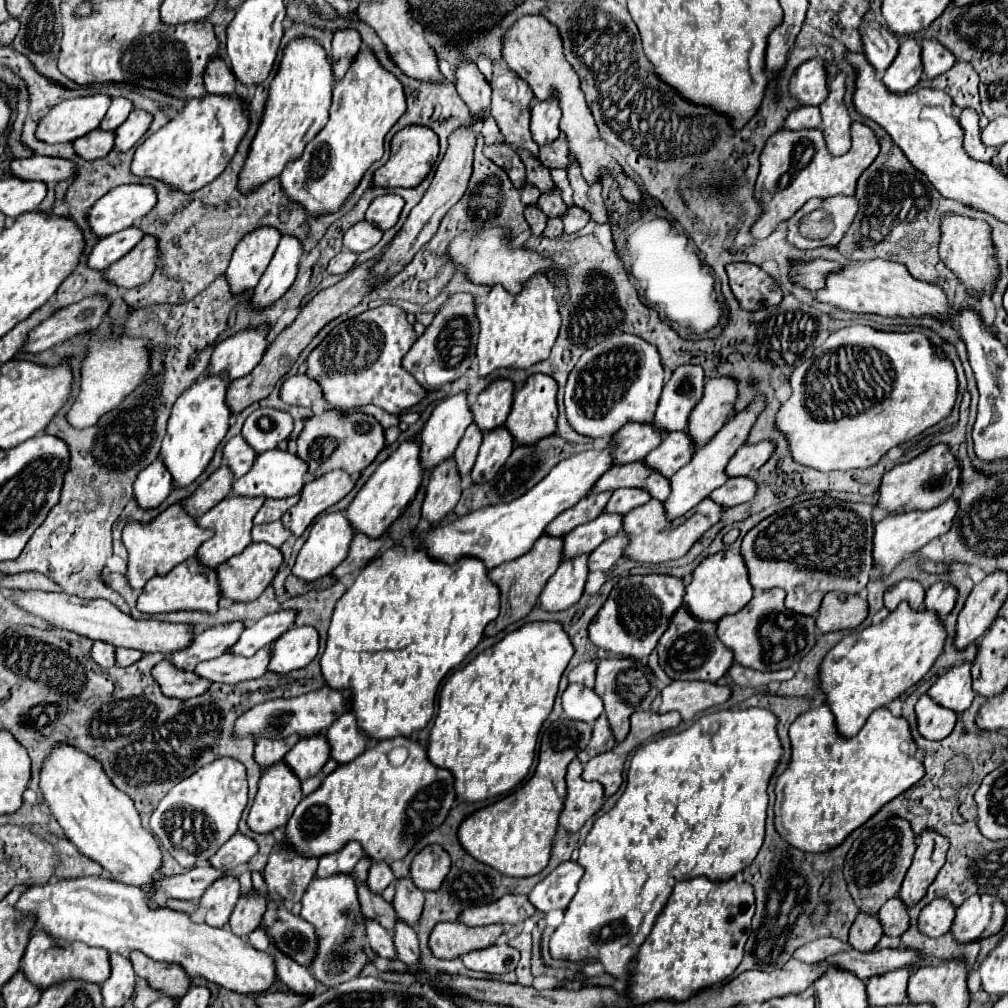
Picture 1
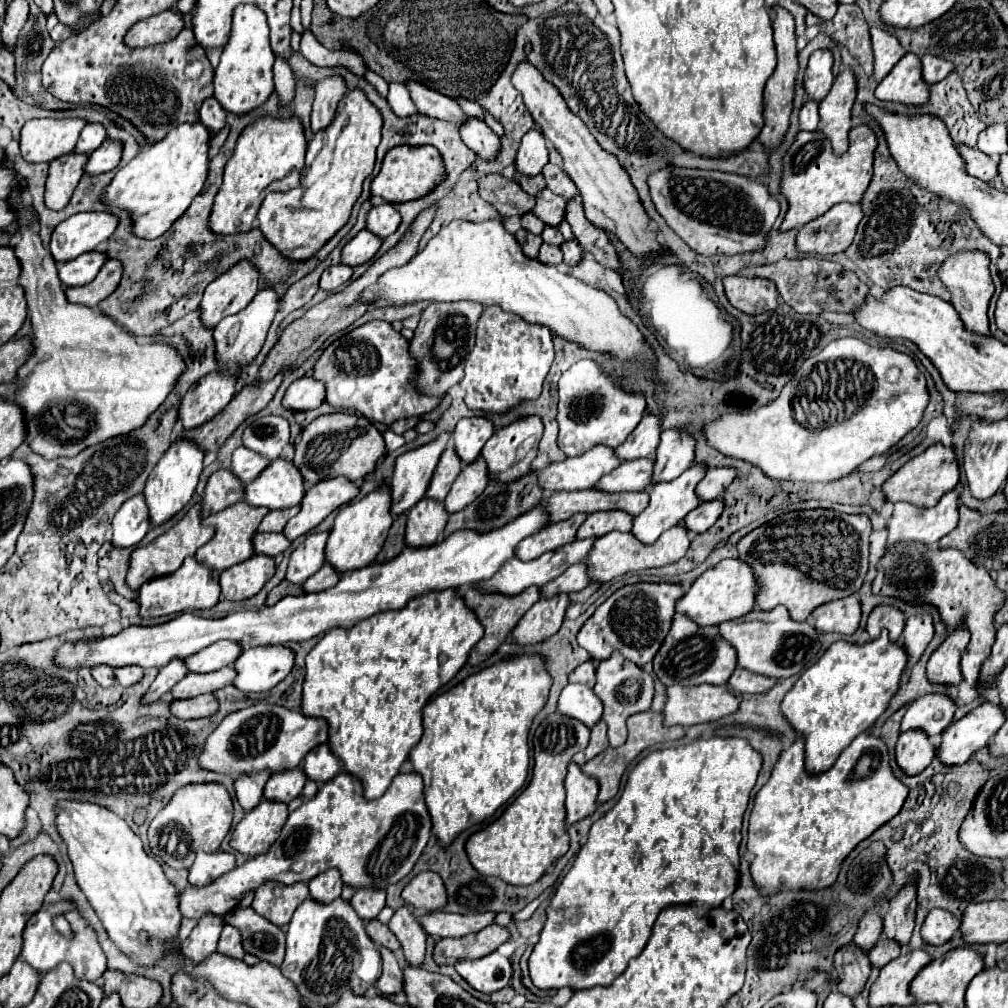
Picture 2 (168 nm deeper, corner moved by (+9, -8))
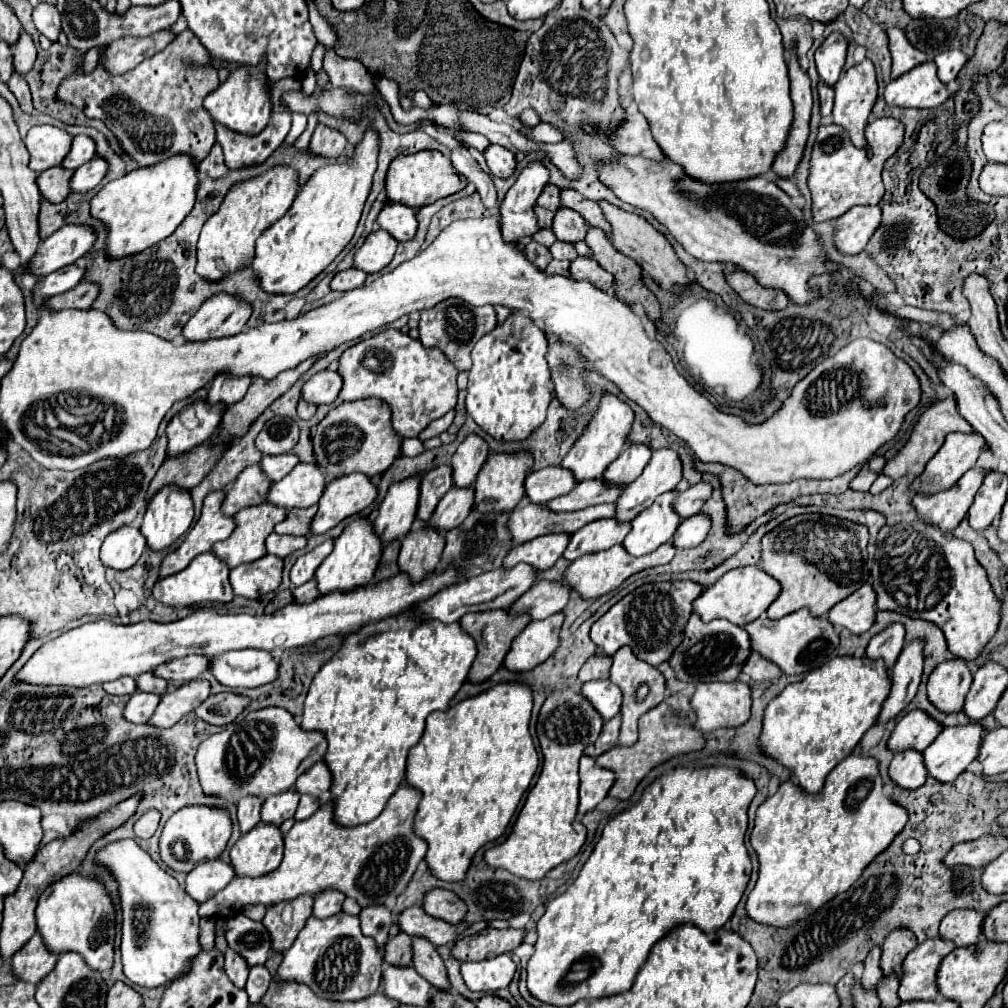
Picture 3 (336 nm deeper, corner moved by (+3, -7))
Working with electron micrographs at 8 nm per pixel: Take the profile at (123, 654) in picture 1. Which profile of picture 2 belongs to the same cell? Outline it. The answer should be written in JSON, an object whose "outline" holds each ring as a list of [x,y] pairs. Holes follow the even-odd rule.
{"outline":[[[135,665],[133,667],[119,667],[119,669],[115,669],[115,677],[117,677],[119,685],[131,687],[143,679],[143,669],[135,667]]]}

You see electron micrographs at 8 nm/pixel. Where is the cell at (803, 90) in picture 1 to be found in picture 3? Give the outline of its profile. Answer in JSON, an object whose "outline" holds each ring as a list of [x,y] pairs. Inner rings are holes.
{"outline":[[[829,34],[825,42],[815,52],[815,64],[819,78],[833,86],[839,80],[839,74],[845,64],[845,52],[847,52],[847,40],[841,34]]]}

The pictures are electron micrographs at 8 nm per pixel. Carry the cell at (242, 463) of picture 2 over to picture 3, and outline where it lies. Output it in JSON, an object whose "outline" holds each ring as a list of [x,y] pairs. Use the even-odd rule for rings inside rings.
{"outline":[[[281,454],[281,456],[263,456],[259,466],[263,474],[275,482],[275,480],[281,480],[285,474],[289,474],[289,470],[293,470],[297,462],[299,458],[295,454]]]}

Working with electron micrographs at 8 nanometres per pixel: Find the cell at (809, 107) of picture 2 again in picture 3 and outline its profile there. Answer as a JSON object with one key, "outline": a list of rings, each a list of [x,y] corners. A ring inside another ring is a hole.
{"outline":[[[819,82],[819,108],[821,108],[821,124],[831,124],[831,108],[833,108],[833,88]]]}

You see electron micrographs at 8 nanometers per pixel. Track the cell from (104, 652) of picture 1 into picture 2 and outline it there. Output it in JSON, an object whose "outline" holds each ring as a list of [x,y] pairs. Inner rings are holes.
{"outline":[[[97,665],[91,669],[91,675],[93,679],[101,685],[101,687],[111,687],[113,681],[115,681],[115,675],[113,675],[113,669],[107,667],[107,665]]]}

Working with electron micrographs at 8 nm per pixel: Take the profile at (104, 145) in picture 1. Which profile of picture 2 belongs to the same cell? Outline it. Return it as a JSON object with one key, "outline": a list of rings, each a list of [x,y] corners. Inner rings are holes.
{"outline":[[[71,153],[63,155],[49,163],[49,175],[45,183],[45,205],[49,209],[63,209],[71,199],[81,175],[83,165],[87,163],[87,155]]]}

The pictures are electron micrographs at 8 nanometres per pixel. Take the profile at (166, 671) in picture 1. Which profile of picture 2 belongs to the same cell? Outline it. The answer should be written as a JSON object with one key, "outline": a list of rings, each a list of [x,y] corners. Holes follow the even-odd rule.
{"outline":[[[211,693],[171,703],[171,711],[179,719],[201,719],[201,717],[209,717],[217,709],[219,709],[219,701]]]}

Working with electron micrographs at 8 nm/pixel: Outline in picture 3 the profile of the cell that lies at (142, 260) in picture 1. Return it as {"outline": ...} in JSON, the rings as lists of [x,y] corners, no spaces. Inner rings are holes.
{"outline":[[[81,282],[77,288],[67,290],[65,294],[57,294],[49,298],[47,306],[53,310],[63,310],[63,308],[77,308],[77,310],[87,310],[95,302],[99,294],[99,286],[95,282]]]}

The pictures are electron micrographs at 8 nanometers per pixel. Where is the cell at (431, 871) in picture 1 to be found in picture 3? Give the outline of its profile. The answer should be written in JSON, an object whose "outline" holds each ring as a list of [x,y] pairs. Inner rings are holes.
{"outline":[[[433,888],[425,894],[423,898],[423,910],[429,916],[435,918],[443,918],[447,922],[461,922],[465,918],[467,906],[461,902],[461,898],[457,898],[457,894],[453,894],[451,890],[445,888]]]}

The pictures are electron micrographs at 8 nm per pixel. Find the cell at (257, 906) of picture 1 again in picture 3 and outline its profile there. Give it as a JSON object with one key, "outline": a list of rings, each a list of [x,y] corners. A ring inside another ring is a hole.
{"outline":[[[227,948],[227,952],[225,952],[225,972],[227,972],[229,980],[231,980],[235,986],[245,988],[249,966],[247,966],[245,958],[241,958],[241,956],[239,956],[235,950],[231,950],[231,948]]]}

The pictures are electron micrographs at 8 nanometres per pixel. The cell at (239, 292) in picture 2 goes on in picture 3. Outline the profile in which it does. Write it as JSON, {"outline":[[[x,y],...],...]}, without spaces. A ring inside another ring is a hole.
{"outline":[[[219,292],[207,298],[183,328],[183,336],[189,342],[201,342],[233,336],[245,330],[245,324],[253,314],[253,306],[237,296],[239,294]]]}

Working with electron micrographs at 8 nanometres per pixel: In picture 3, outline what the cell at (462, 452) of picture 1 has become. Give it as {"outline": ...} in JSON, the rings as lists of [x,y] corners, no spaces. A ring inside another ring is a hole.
{"outline":[[[437,466],[429,470],[423,480],[421,480],[421,498],[419,498],[419,510],[417,510],[417,520],[425,522],[429,516],[433,516],[435,506],[443,498],[445,492],[453,488],[453,470],[451,466]]]}

